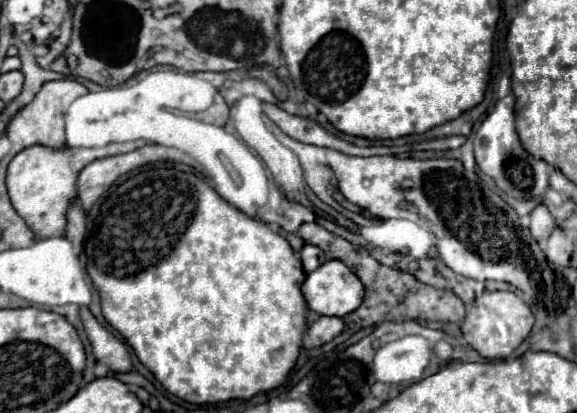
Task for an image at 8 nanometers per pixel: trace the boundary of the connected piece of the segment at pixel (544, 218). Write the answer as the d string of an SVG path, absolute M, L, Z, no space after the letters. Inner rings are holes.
M543 203L537 205L531 211L531 235L535 237L535 241L547 239L553 229L555 229L555 219L551 217L549 209Z

